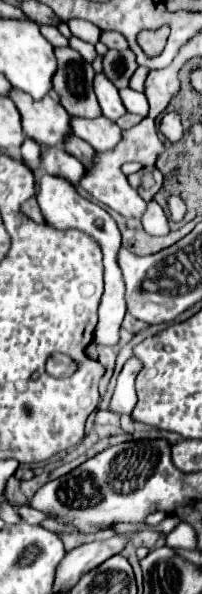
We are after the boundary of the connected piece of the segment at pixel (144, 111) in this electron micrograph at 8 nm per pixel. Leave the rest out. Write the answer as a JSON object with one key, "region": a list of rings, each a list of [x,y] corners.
{"region":[[[123,88],[119,90],[121,94],[121,100],[123,100],[123,106],[131,112],[131,114],[139,114],[139,116],[147,116],[149,114],[149,104],[147,104],[147,98],[143,92],[137,92],[137,90],[131,90],[131,88]]]}

